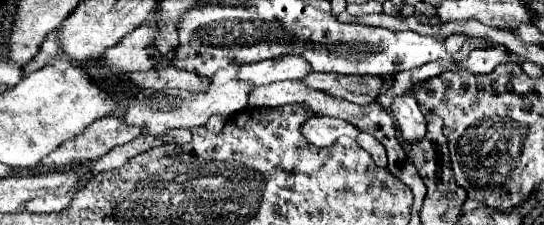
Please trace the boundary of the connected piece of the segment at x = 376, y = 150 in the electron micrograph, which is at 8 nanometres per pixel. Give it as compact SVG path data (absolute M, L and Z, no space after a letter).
M360 133L356 137L356 141L358 141L358 145L364 151L368 151L372 155L372 159L374 159L374 163L378 167L386 167L386 149L384 149L384 145L376 137L372 137L370 133Z

